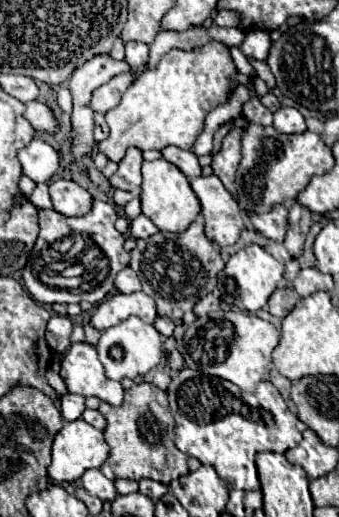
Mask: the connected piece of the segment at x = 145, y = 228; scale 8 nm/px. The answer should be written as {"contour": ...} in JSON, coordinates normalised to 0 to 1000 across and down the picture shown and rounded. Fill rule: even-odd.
{"contour":[[[407,416],[401,424],[383,427],[383,455],[395,462],[413,462],[413,458],[442,458],[466,451],[466,439],[431,420],[431,416]]]}

